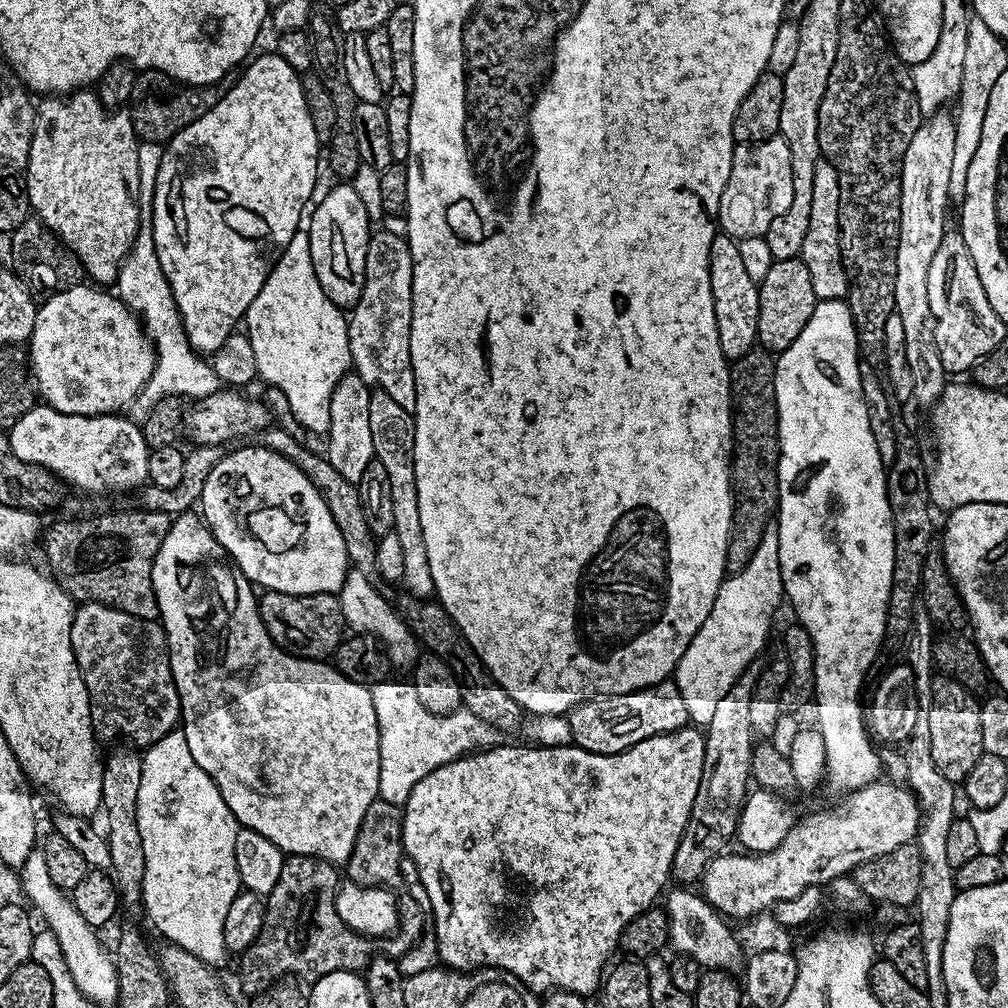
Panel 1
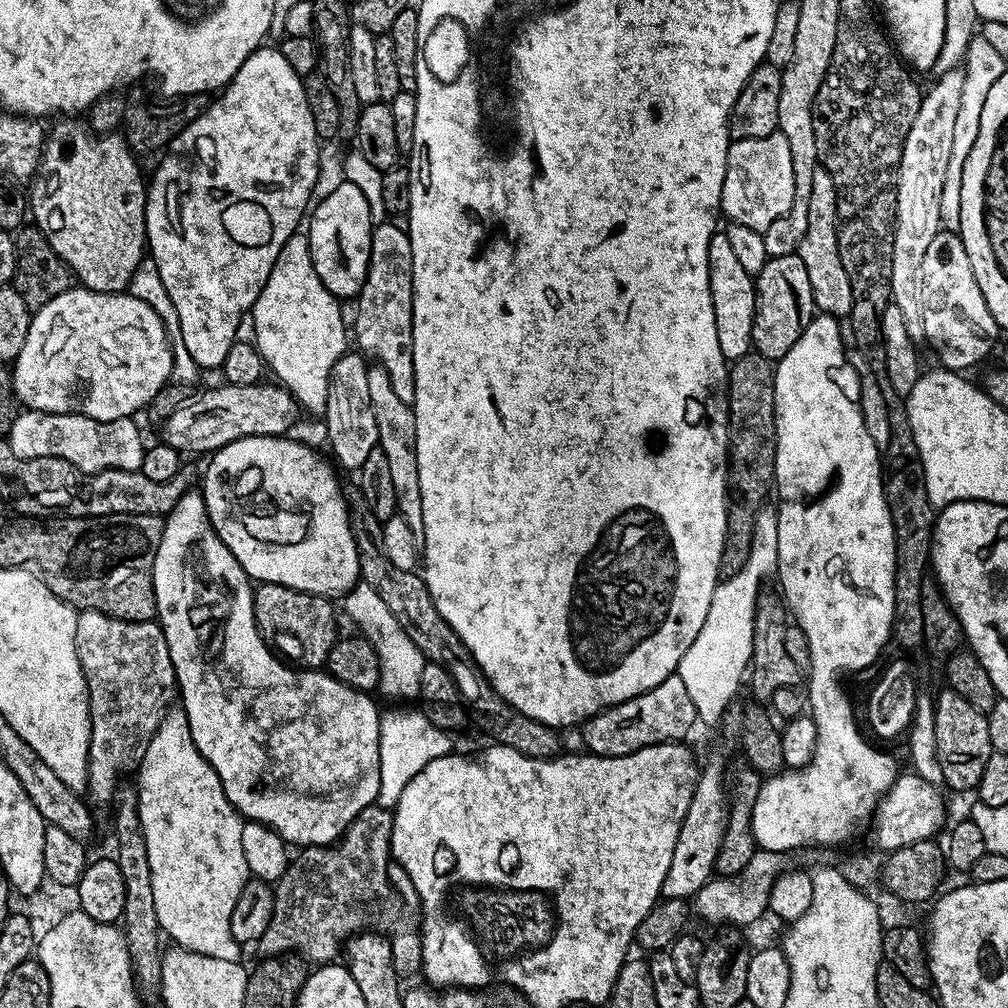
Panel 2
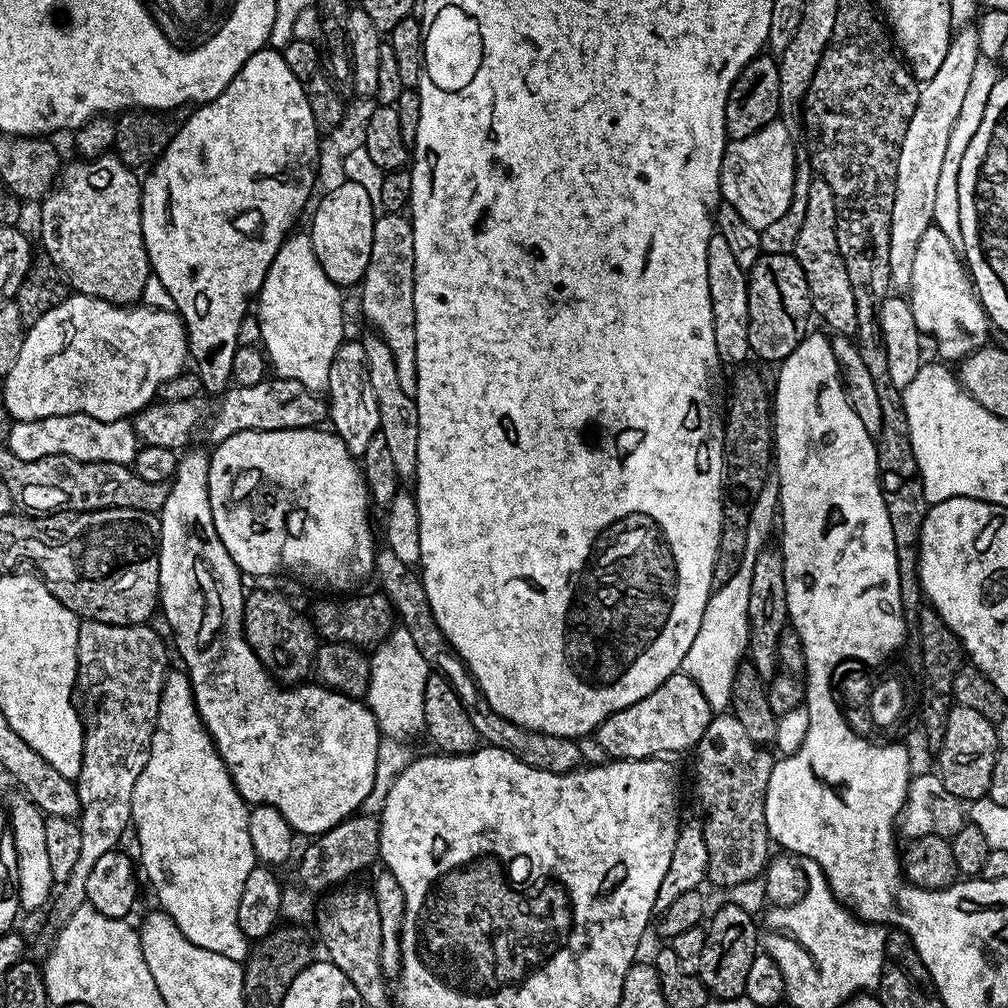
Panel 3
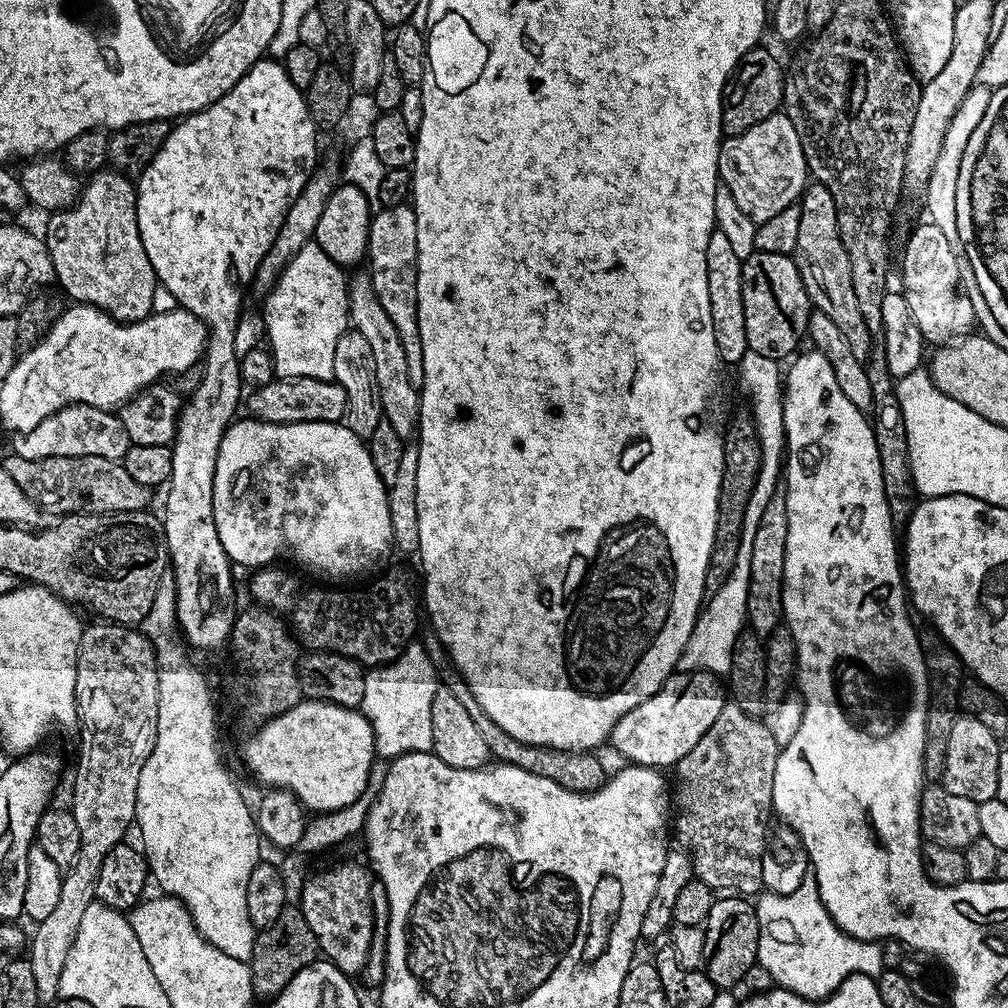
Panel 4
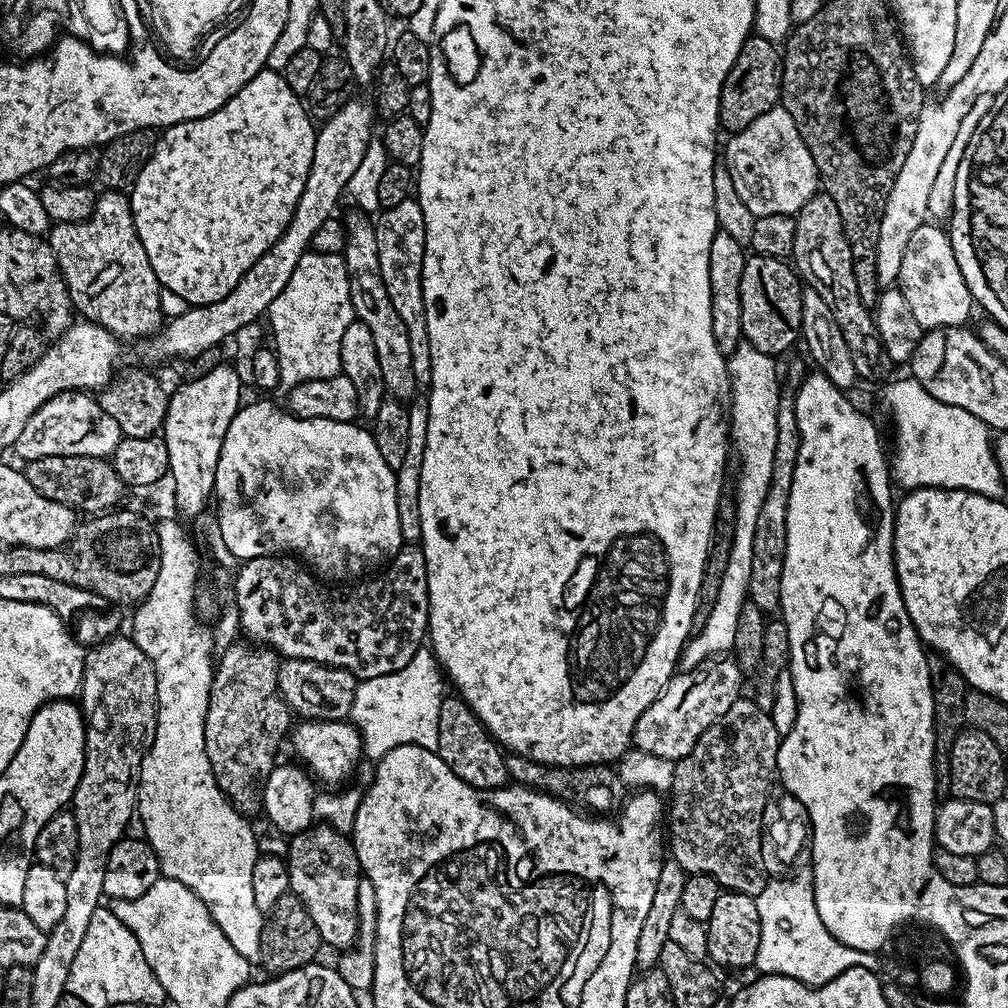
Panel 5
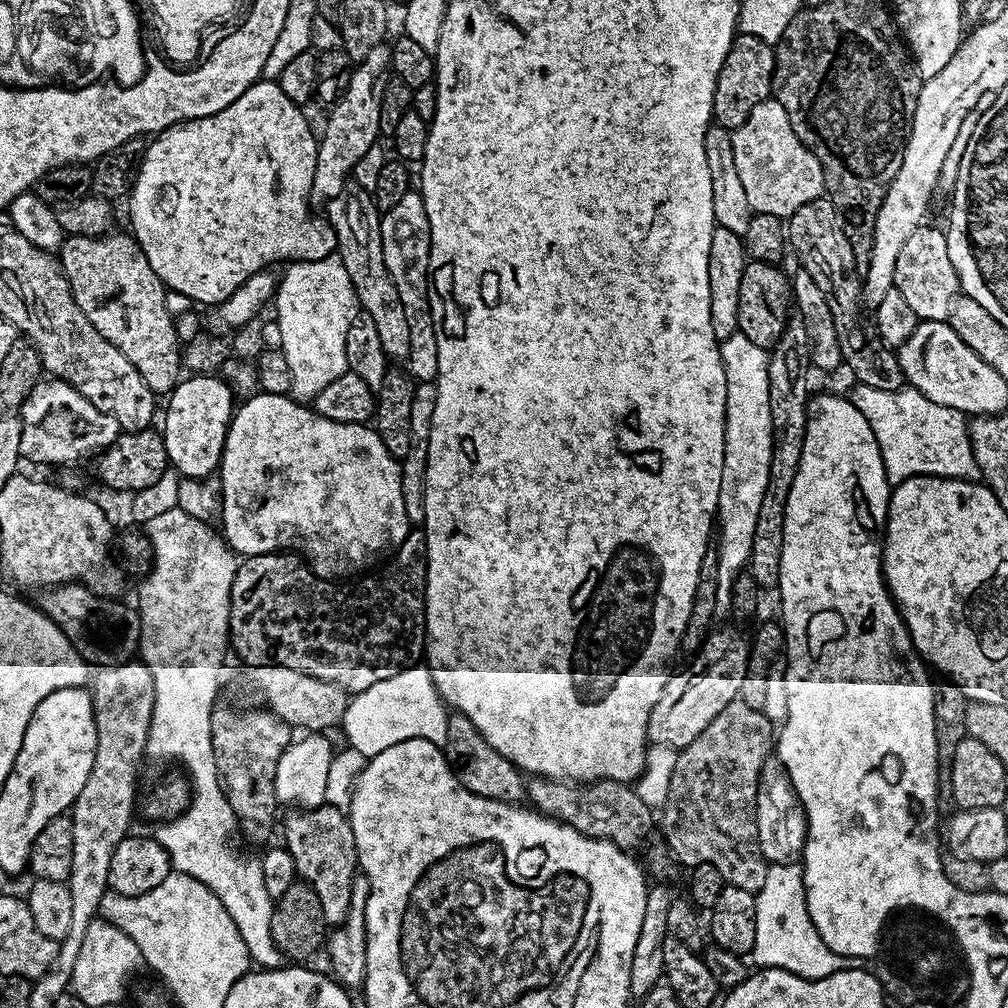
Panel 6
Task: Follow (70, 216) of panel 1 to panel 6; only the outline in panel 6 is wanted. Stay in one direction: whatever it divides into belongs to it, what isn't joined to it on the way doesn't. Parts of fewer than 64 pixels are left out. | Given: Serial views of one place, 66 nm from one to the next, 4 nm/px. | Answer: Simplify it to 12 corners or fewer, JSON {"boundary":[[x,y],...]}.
{"boundary":[[68,236],[74,302],[152,392],[182,376],[166,289],[135,236]]}

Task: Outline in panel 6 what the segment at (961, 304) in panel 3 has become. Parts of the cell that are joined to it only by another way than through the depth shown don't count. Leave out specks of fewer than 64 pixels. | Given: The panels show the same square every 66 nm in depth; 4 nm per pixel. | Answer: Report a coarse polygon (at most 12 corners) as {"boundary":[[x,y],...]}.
{"boundary":[[943,227],[902,242],[894,287],[917,321],[947,320],[961,295]]}

